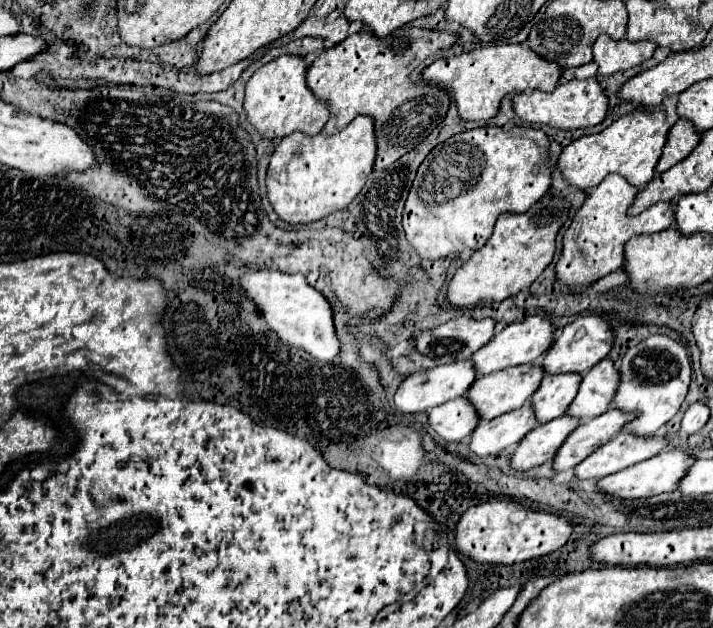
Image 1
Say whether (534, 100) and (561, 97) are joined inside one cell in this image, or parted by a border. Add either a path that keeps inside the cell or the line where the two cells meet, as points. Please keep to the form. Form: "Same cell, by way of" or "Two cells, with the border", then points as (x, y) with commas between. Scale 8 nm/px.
Same cell, by way of (538, 105)

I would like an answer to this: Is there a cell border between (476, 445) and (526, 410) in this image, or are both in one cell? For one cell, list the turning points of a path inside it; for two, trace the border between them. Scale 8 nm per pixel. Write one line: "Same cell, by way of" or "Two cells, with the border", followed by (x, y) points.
Same cell, by way of (518, 423)

